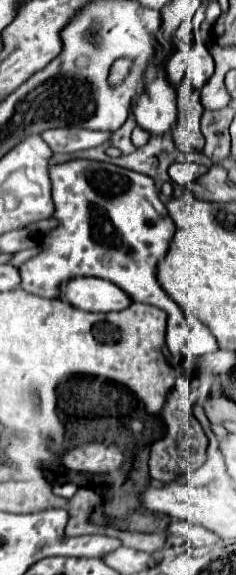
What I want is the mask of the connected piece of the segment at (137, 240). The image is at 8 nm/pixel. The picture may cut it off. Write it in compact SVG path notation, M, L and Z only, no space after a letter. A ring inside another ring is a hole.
M72 159L50 165L52 201L58 227L48 231L40 247L42 251L20 265L20 287L38 297L58 297L60 285L72 277L100 277L118 285L132 301L148 303L168 313L166 345L171 352L170 363L176 371L176 385L181 381L207 378L198 369L199 357L218 349L216 339L206 325L194 317L186 317L182 309L156 285L156 265L166 255L174 223L158 197L158 187L148 175L122 169L112 163Z

